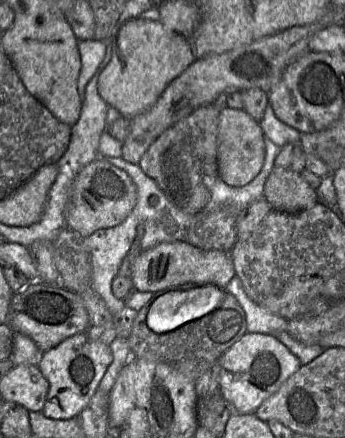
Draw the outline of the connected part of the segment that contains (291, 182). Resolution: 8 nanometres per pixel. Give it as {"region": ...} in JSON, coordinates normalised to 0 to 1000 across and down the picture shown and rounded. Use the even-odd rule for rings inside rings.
{"region":[[[791,381],[771,406],[762,452],[788,477],[855,486],[899,475],[922,461],[916,434],[870,395]]]}

